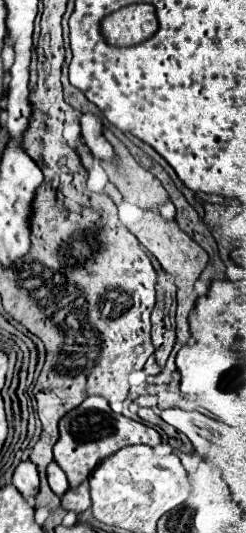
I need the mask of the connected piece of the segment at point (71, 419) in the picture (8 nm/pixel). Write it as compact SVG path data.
M88 397L80 407L72 409L68 415L62 417L60 439L54 445L54 461L60 465L60 469L64 469L70 487L78 487L90 477L90 473L100 461L104 461L122 447L138 443L154 447L160 443L160 435L154 427L114 413L104 397Z

